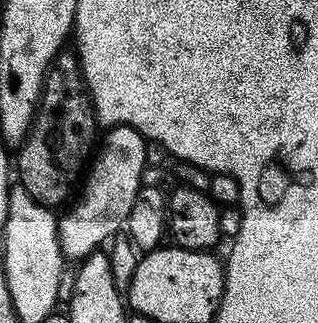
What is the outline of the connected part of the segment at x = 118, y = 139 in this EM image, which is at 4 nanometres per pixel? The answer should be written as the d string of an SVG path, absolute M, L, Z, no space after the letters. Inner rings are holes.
M110 126L104 131L103 141L88 167L87 177L84 179L85 191L82 192L81 199L57 219L59 244L66 259L86 258L98 248L104 247L111 236L116 235L126 225L125 178L144 176L145 146L147 147L146 138L130 126Z

